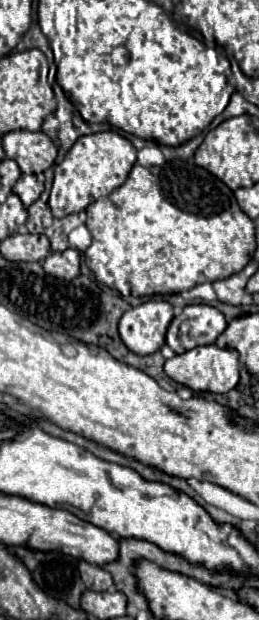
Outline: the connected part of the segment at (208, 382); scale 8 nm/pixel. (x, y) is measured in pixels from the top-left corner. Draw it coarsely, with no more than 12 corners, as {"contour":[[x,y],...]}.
{"contour":[[196,346],[164,372],[194,392],[238,384],[238,352]]}

